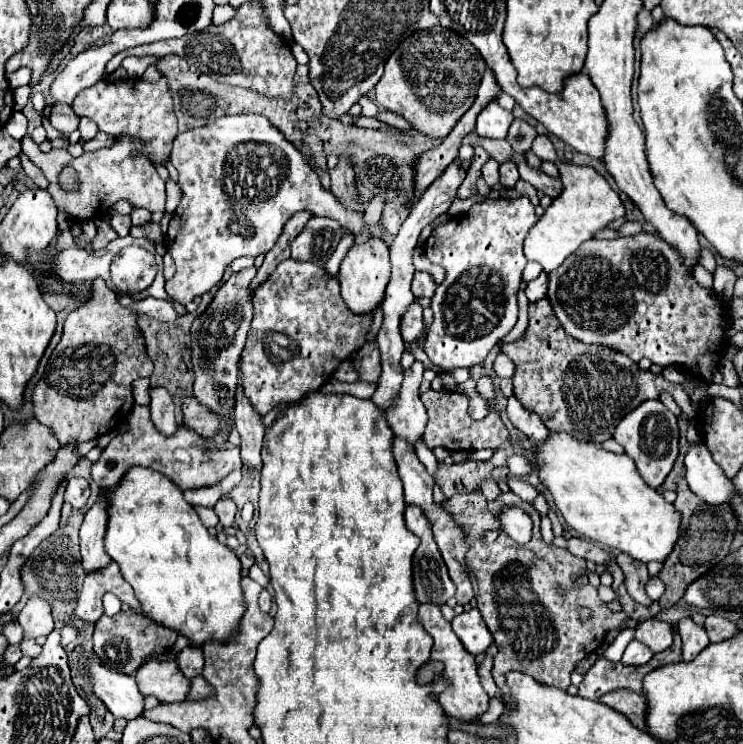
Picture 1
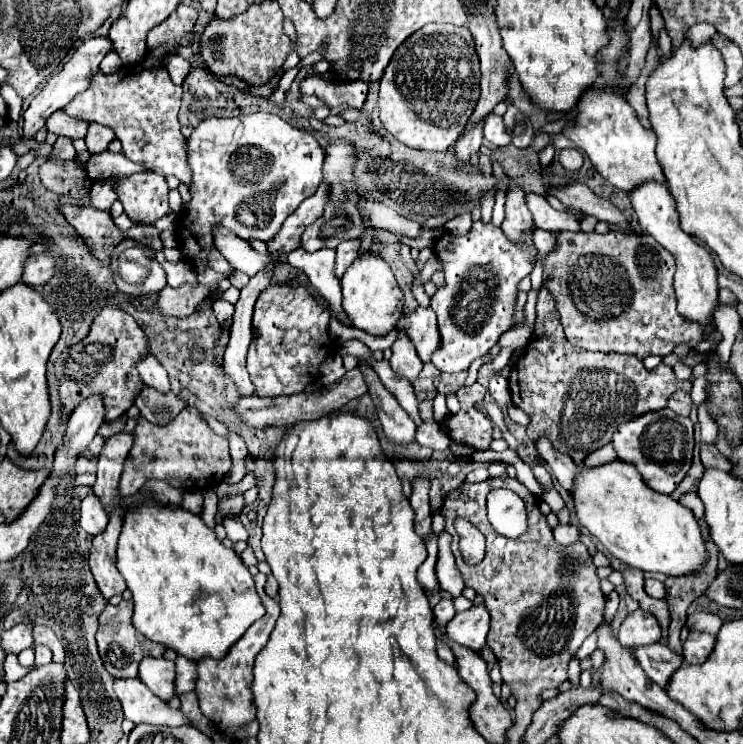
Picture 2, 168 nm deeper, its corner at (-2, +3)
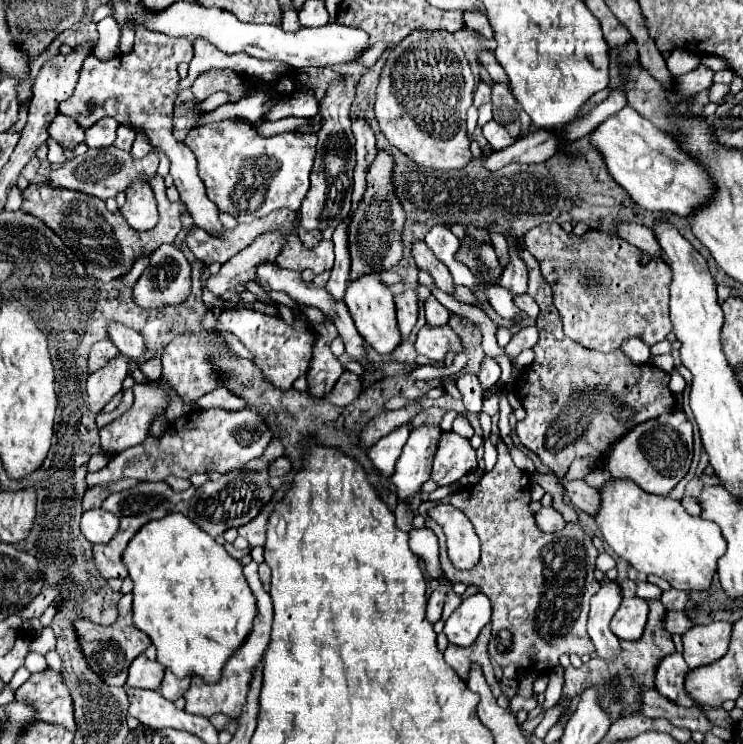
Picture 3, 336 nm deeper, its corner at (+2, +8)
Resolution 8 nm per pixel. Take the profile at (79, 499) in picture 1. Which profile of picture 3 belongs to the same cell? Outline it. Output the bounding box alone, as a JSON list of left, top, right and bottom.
[80,509,120,545]

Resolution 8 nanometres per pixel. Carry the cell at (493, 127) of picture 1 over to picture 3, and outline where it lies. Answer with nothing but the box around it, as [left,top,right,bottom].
[482,121,516,151]

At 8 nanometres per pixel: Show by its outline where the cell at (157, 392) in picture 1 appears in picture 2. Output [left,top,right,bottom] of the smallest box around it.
[138,354,170,394]

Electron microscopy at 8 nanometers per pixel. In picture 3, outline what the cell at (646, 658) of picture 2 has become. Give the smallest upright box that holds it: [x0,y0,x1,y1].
[656,653,694,707]

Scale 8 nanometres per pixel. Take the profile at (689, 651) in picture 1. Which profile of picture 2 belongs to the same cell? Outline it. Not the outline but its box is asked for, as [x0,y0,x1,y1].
[684,630,716,664]

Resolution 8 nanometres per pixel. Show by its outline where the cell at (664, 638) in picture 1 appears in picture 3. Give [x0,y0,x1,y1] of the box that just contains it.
[610,599,648,639]

